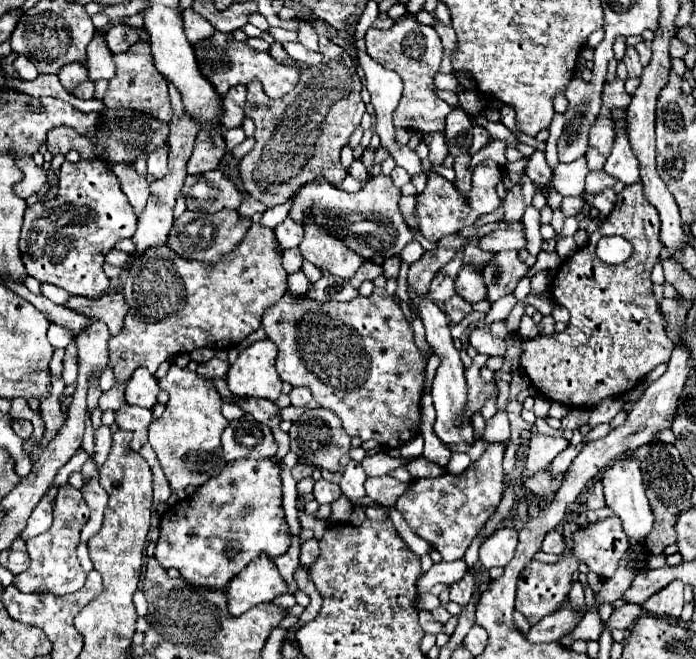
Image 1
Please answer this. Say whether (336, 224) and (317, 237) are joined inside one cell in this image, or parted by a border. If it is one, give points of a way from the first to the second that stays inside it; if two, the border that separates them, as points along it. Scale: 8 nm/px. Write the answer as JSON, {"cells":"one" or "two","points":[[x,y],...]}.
{"cells":"two","points":[[303,224],[304,221],[313,217],[314,221],[321,225],[331,236],[342,240],[343,244],[347,245],[347,248],[355,251],[365,260]]}

